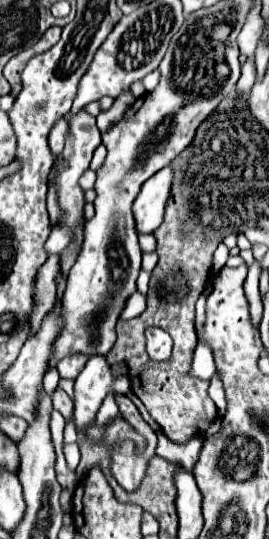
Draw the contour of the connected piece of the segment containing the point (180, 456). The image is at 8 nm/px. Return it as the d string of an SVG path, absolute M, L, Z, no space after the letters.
M158 432L156 454L170 462L179 463L186 470L192 472L192 468L194 468L194 464L198 460L198 452L202 448L202 440L204 440L202 436L194 436L185 444L176 444L172 440L168 440L162 432Z

